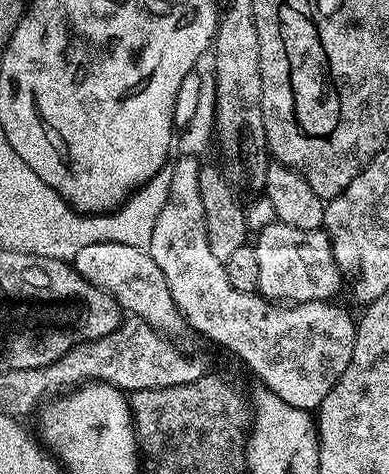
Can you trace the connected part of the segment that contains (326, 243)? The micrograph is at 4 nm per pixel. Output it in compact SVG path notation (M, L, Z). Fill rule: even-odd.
M274 220L271 225L258 230L253 244L257 251L258 292L272 303L300 305L310 301L334 298L334 293L345 282L339 264L331 254L331 240L323 229L301 231Z

